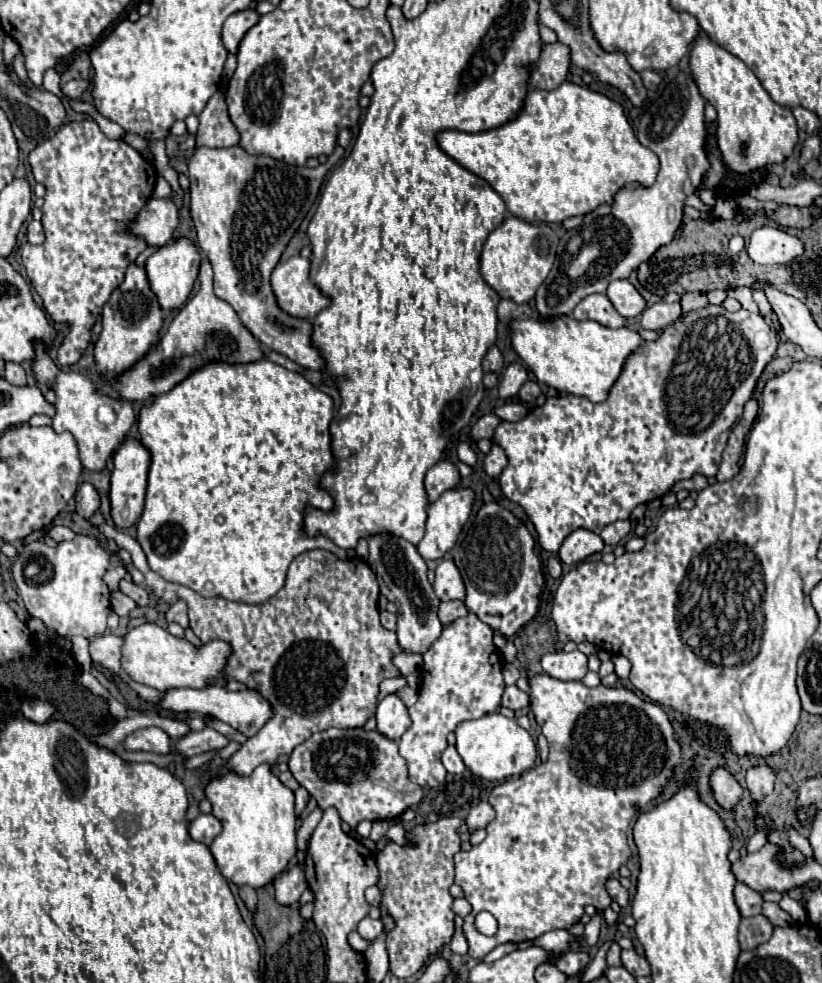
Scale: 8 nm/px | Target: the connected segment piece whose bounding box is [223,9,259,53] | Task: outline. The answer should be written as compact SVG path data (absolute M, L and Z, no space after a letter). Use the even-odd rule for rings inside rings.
M245 9L245 11L237 11L233 15L227 17L227 21L223 23L223 43L227 47L229 53L237 53L239 49L239 41L243 39L243 35L259 21L257 11L253 9Z

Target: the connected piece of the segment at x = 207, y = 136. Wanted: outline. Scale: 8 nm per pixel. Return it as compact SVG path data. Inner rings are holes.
M219 87L199 115L195 147L233 147L239 143L239 133L229 121L225 109L225 91Z

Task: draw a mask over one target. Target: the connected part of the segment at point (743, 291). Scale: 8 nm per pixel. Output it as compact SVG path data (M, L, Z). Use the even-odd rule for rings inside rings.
M736 287L733 289L729 289L728 297L737 299L743 309L753 311L753 313L761 315L761 313L759 313L759 309L757 309L757 303L755 303L752 298L752 291L748 287Z

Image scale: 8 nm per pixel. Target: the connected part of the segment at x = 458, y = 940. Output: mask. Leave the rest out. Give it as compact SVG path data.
M455 917L454 925L455 933L453 939L451 939L451 943L449 943L449 947L451 947L453 953L457 953L457 955L465 955L465 953L467 953L467 941L465 941L465 935L462 930L463 919L461 919L461 917Z

